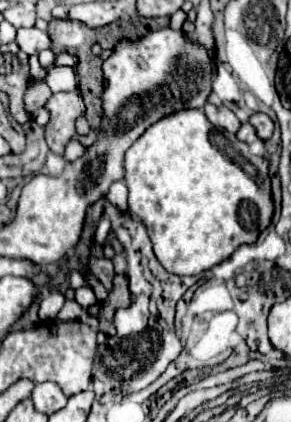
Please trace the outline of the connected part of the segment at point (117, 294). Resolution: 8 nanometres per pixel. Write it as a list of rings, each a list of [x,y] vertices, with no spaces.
[[[116,276],[114,278],[114,288],[108,294],[108,298],[102,302],[100,314],[98,314],[98,322],[100,322],[100,330],[108,336],[116,334],[116,328],[112,324],[114,312],[118,308],[128,308],[130,306],[130,290],[128,290],[128,280],[126,276]]]

